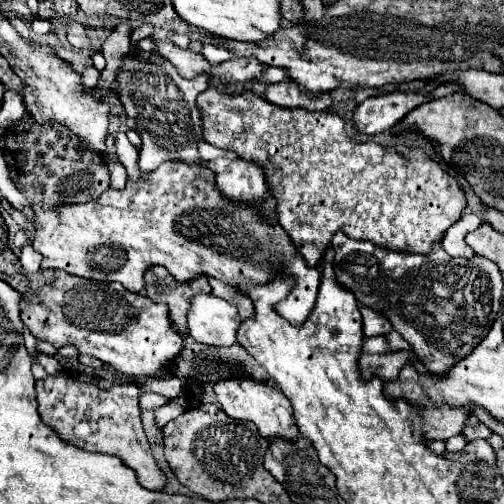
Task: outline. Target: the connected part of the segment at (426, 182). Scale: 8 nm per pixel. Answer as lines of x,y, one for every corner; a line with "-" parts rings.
209,86
203,94
199,94
199,108
205,142
237,152
241,158
257,160
265,166
267,180
277,200
279,224
291,236
307,266
317,266
325,252
323,248
329,246
331,236
337,230
343,230
349,238
371,240
391,250
429,254
431,244
443,238
443,232
459,220
467,204
457,180
449,176
423,148
402,146
400,154
391,152
391,156
387,156
387,150
381,144
361,144
351,140
345,134
345,120
333,112
279,108
277,104
263,100
253,90
227,94
215,86

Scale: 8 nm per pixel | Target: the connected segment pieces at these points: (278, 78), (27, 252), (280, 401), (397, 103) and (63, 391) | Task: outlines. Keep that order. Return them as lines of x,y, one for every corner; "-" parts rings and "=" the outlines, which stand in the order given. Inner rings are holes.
267,68
265,74
259,78
259,82
267,82
267,84
275,84
275,82
283,82
287,80
287,68
=
25,244
23,246
19,260
23,271
27,273
34,273
41,267
41,256
39,256
39,252
33,250
31,244
=
227,378
227,380
215,382
213,388
215,388
221,408
237,420
255,422
261,436
265,436
265,438
279,436
279,438
291,440
299,434
287,396
273,384
259,384
259,380
247,380
247,378
=
413,90
371,96
357,106
353,120
361,132
377,134
377,132
383,132
383,128
393,126
409,110
413,110
415,106
427,100
431,100
429,94
419,94
=
55,374
37,380
37,402
43,422
51,426
59,438
87,452
101,452
121,458
139,474
139,484
149,490
165,488
167,476
155,464
155,458
151,456
151,444
147,442
141,424
139,386
135,382
113,384
111,388
103,390
95,384
83,380
73,382
73,378
65,374

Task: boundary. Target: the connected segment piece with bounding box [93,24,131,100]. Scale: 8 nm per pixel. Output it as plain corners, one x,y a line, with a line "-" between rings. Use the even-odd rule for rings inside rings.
119,24
113,30
103,30
105,38
101,44
101,52
107,60
105,70
101,72
101,80
93,89
93,96
97,100
101,100
104,92
111,88
117,72
121,70
121,56
129,50
129,42
131,42
131,28
127,24

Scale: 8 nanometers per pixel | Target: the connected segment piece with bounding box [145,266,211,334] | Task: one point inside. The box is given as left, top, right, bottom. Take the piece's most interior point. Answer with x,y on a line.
158,284

